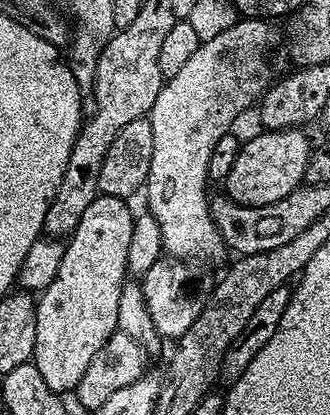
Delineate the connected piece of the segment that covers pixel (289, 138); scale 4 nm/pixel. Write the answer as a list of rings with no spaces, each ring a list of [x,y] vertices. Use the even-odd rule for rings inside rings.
[[[300,127],[261,130],[258,136],[251,137],[249,141],[246,139],[239,158],[235,158],[235,166],[231,166],[231,174],[223,181],[228,197],[243,206],[265,206],[286,198],[300,187],[311,155],[311,143],[301,132],[304,131]]]

